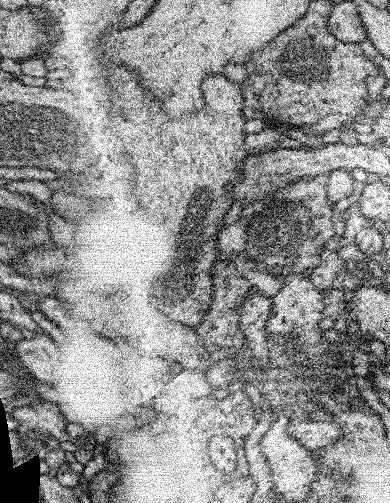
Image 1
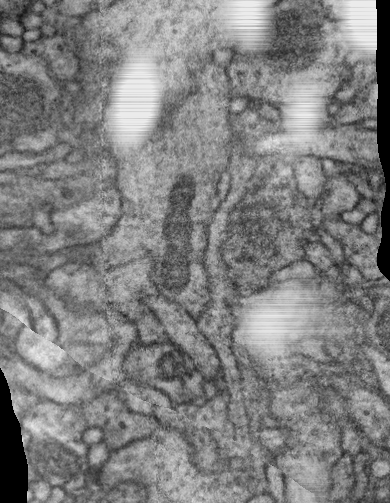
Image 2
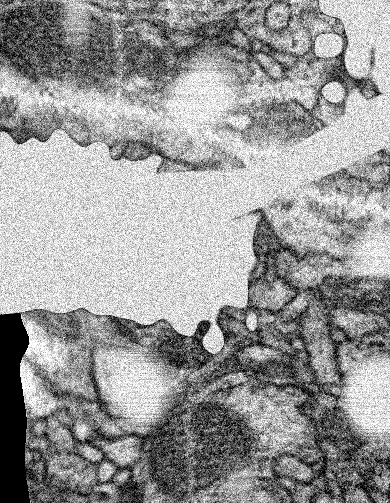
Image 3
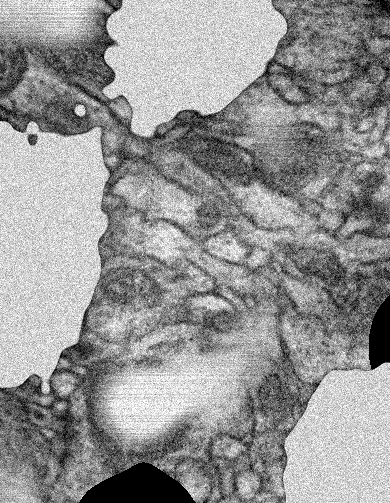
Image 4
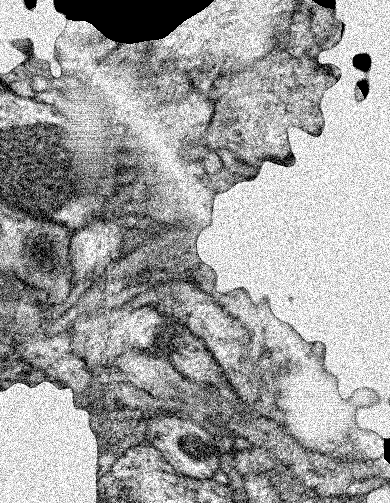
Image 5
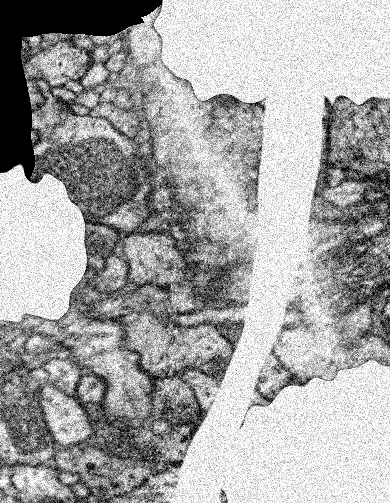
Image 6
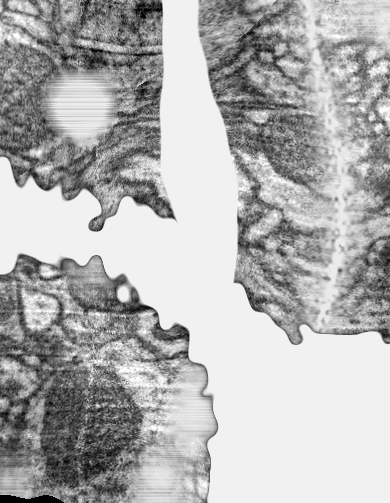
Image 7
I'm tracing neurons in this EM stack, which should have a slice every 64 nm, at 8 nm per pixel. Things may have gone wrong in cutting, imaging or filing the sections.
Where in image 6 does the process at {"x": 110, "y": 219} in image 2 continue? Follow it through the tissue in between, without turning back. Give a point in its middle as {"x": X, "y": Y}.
{"x": 152, "y": 259}

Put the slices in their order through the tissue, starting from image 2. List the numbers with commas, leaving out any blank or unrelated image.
2, 1, 6, 5, 7, 4, 3

